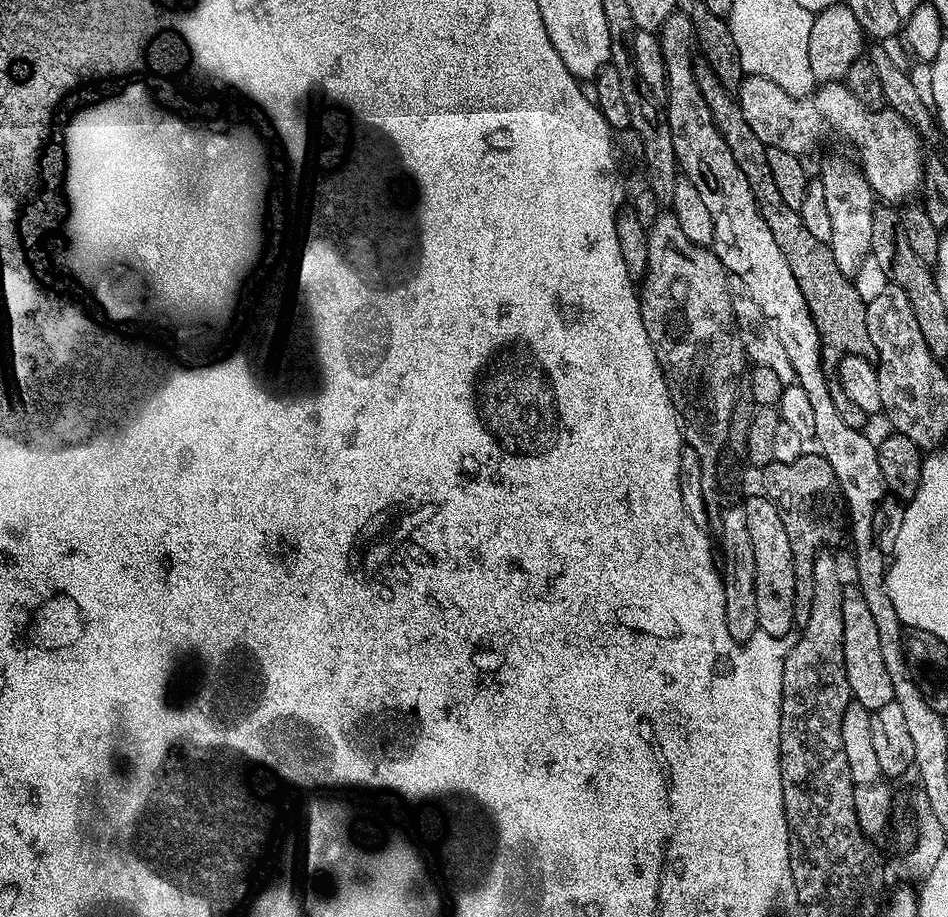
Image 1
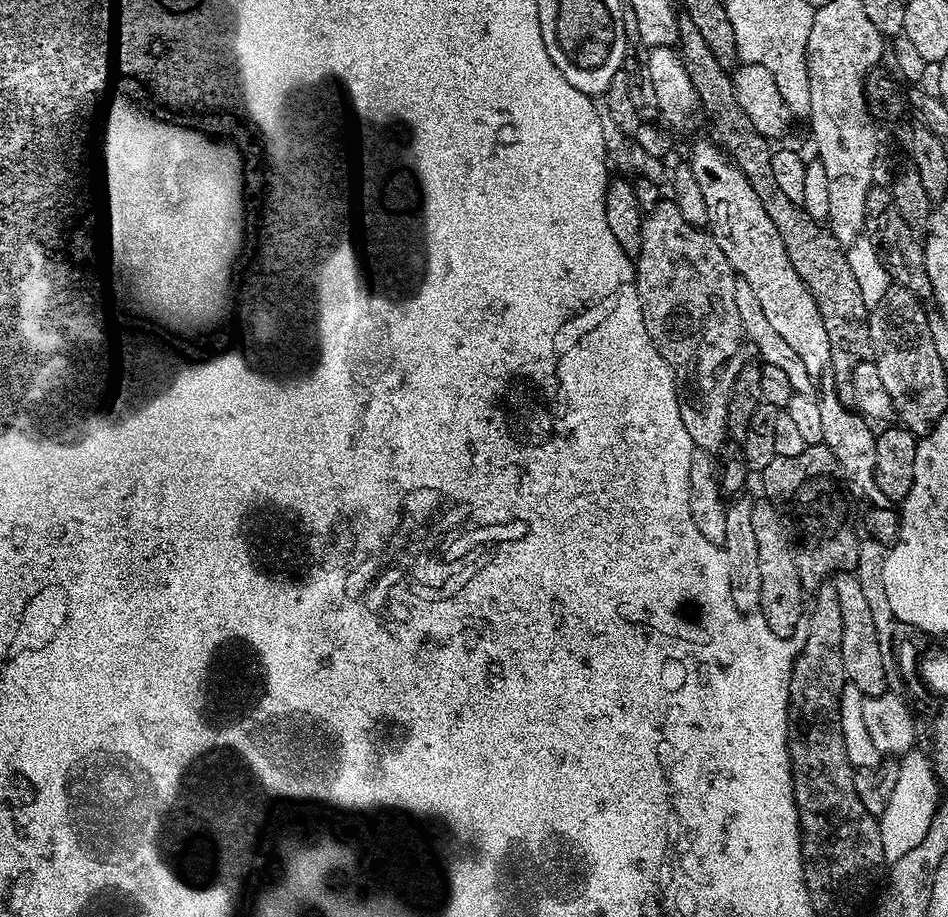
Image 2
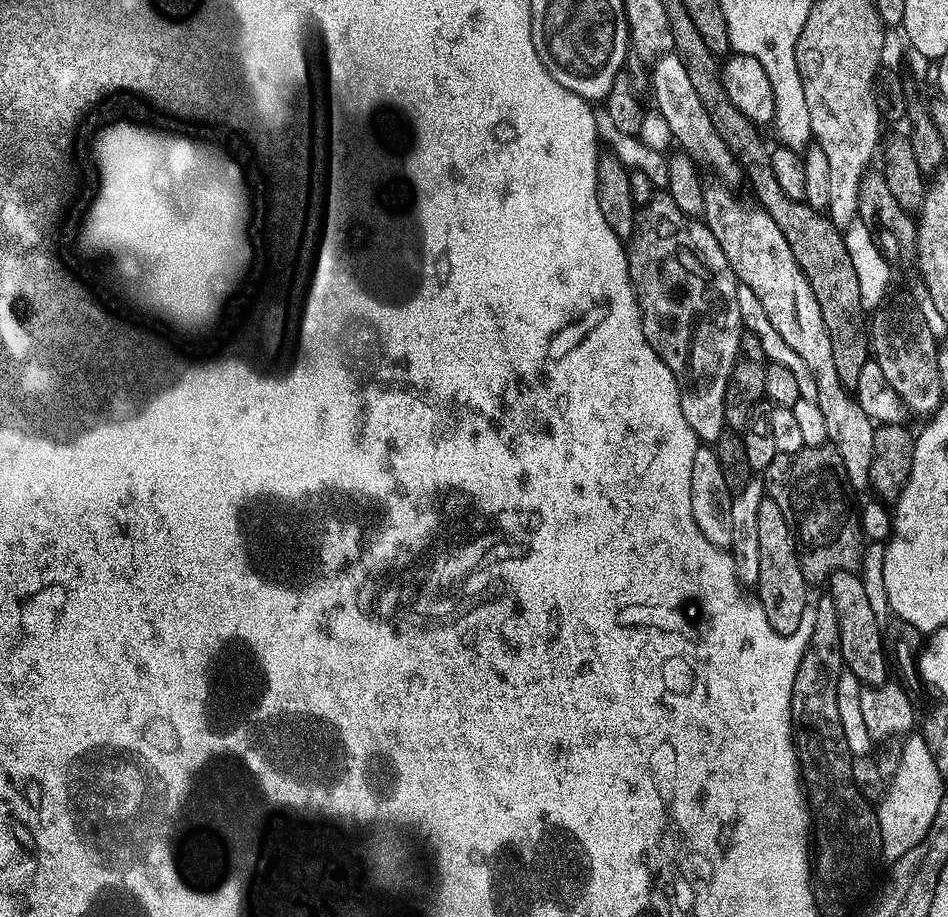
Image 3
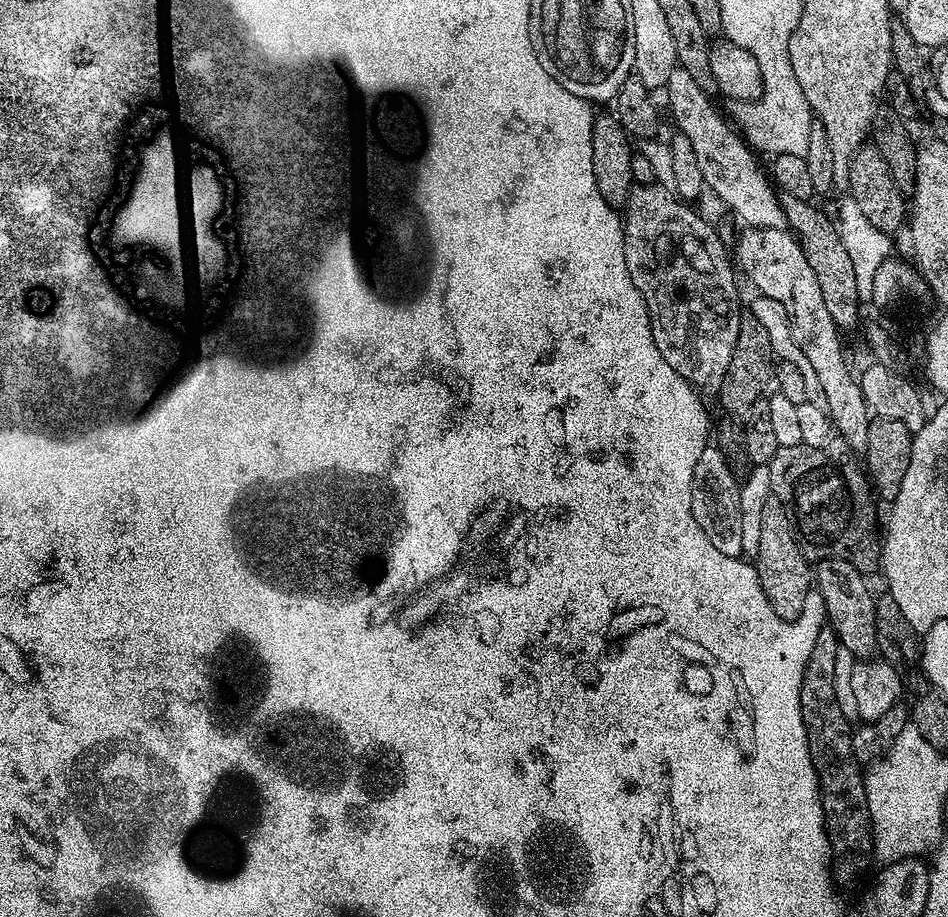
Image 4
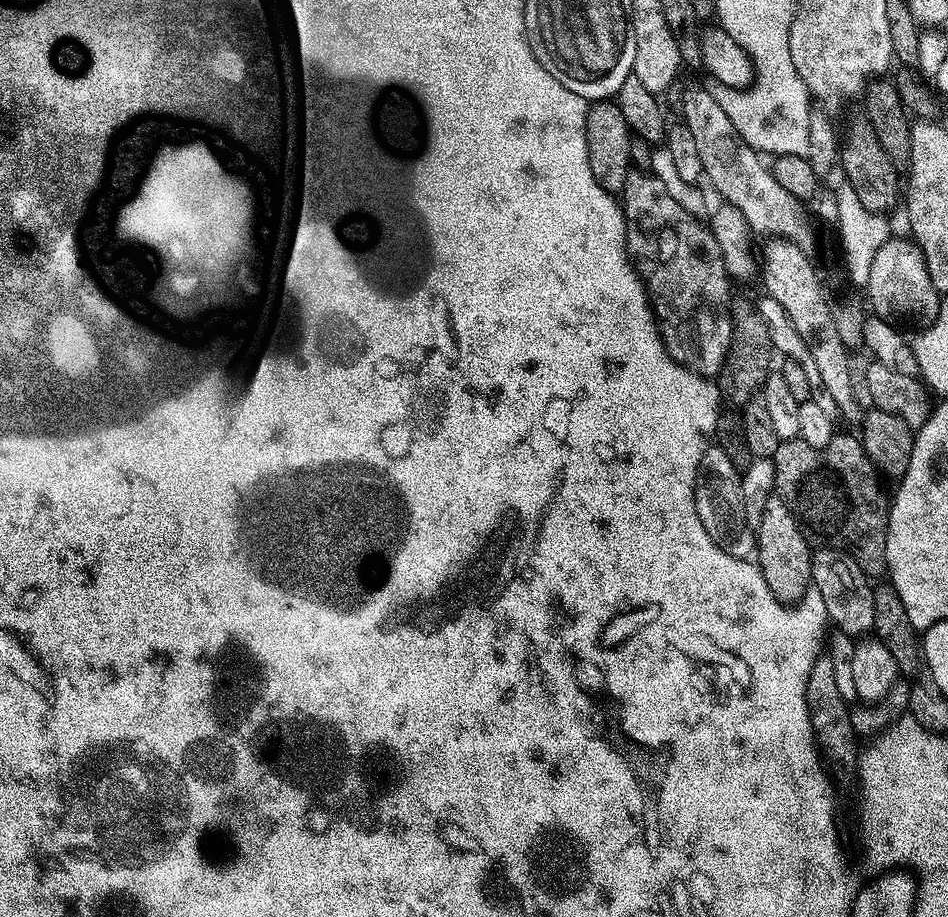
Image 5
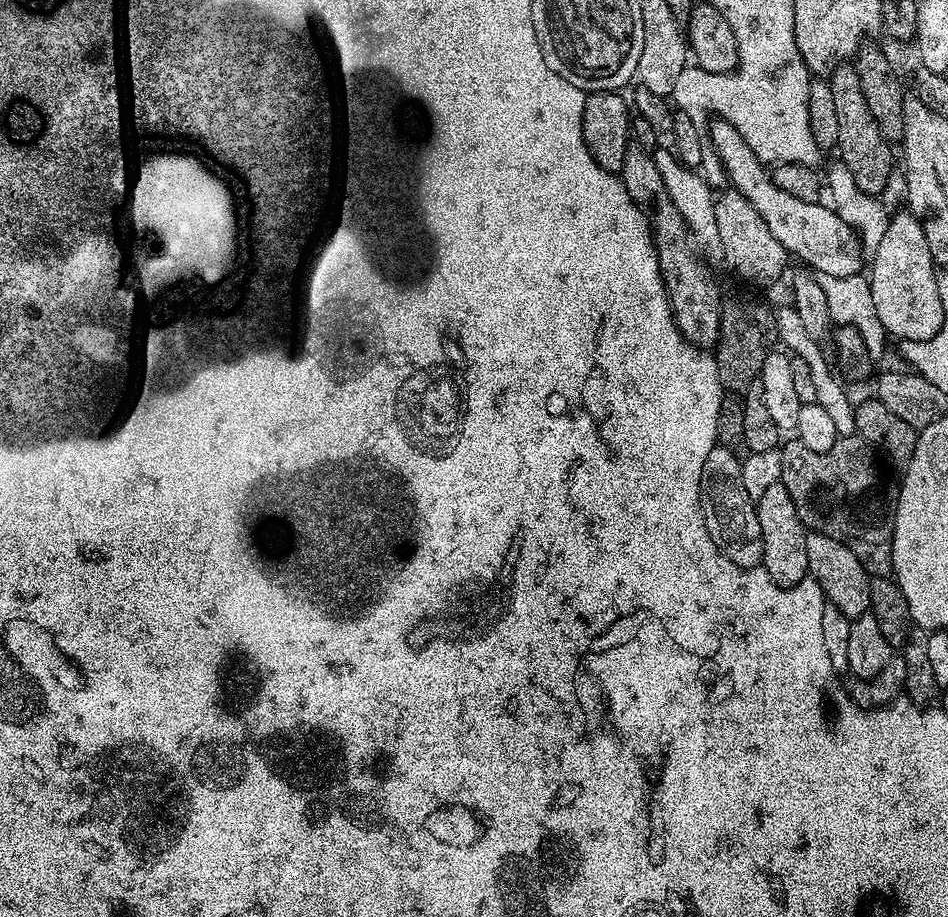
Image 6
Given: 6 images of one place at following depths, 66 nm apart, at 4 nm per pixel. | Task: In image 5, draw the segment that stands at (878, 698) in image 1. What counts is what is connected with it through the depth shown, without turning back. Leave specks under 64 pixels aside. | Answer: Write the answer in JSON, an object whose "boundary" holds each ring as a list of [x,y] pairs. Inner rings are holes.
{"boundary":[[[820,546],[820,549],[817,547],[812,554],[812,587],[818,590],[818,594],[822,594],[822,602],[826,602],[826,614],[835,631],[845,632],[853,638],[860,638],[872,632],[873,585],[870,583],[870,577],[847,552],[841,552],[840,549],[831,546]]]}

